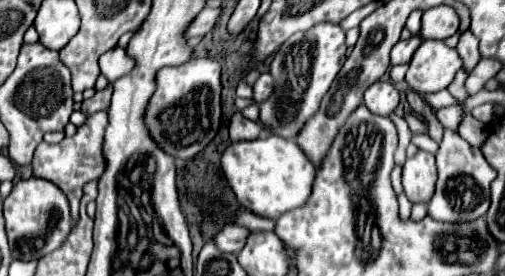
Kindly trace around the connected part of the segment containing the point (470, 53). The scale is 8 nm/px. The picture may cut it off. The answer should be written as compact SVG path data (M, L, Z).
M466 30L462 36L460 36L460 42L458 42L458 54L460 58L464 60L464 70L470 74L474 70L474 66L482 60L482 54L478 50L478 38Z

